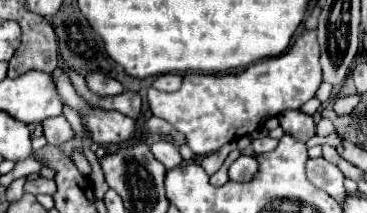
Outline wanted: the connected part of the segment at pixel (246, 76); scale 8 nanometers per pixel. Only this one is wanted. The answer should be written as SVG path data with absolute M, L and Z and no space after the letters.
M305 29L293 47L287 49L287 65L283 59L265 59L239 73L187 73L183 75L179 91L163 93L149 89L147 103L155 117L169 121L179 133L185 133L187 145L199 156L219 151L225 143L261 129L269 117L275 117L281 111L299 109L315 95L321 81L317 31Z

